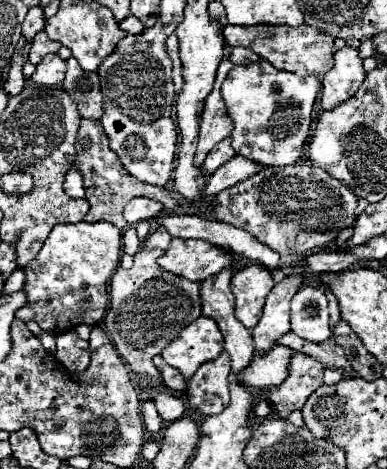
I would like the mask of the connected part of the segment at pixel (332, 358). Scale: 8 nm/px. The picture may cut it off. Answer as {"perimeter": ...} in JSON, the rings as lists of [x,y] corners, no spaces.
{"perimeter":[[[286,333],[280,339],[280,345],[286,345],[294,351],[310,355],[310,357],[318,359],[328,369],[340,369],[344,373],[344,377],[354,377],[356,375],[356,371],[352,369],[352,365],[348,363],[348,359],[344,355],[344,349],[340,349],[332,339],[328,339],[324,343],[310,343],[310,341],[304,341],[304,339],[296,337],[294,333]]]}

